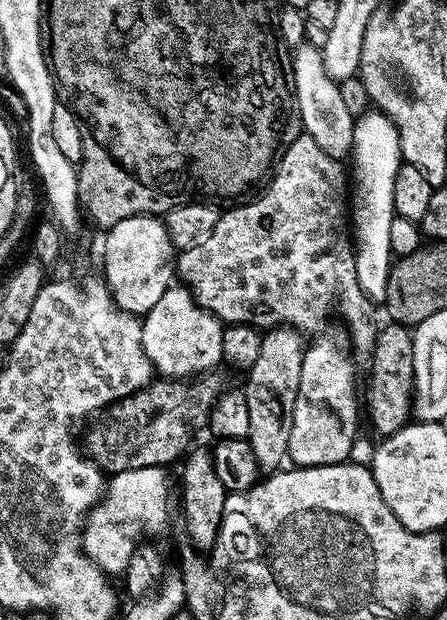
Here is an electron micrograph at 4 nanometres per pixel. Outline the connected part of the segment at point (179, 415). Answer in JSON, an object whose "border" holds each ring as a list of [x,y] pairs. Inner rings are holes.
{"border":[[[208,372],[194,380],[152,380],[102,411],[86,427],[82,449],[108,475],[133,468],[170,467],[170,462],[188,453],[195,429],[210,419],[213,404],[224,389],[219,372]]]}

